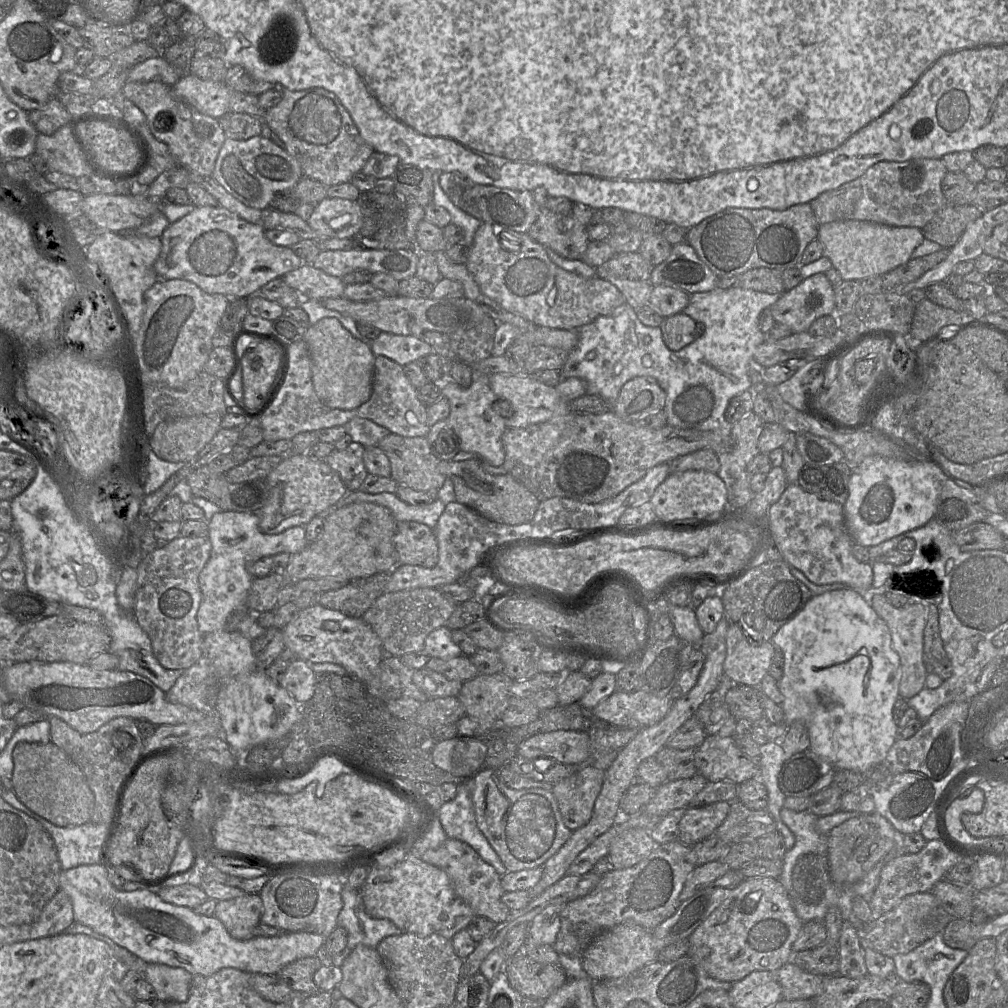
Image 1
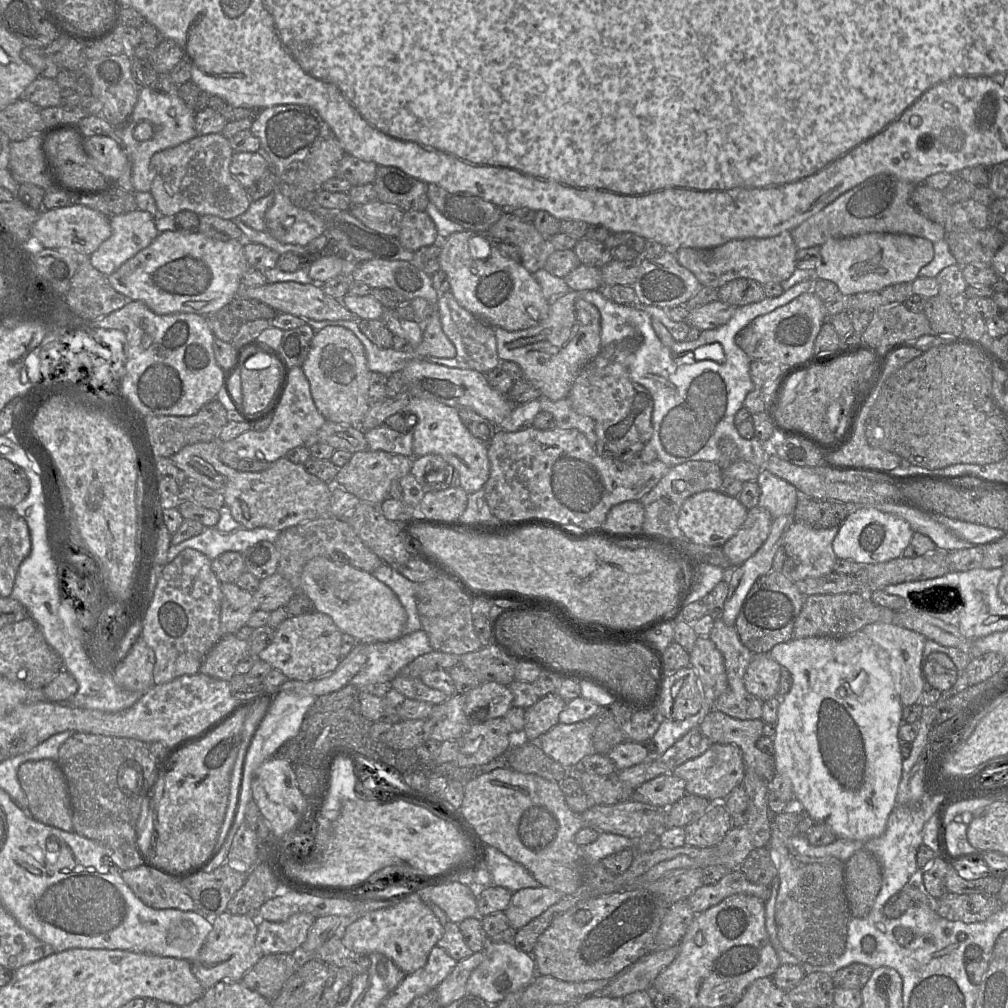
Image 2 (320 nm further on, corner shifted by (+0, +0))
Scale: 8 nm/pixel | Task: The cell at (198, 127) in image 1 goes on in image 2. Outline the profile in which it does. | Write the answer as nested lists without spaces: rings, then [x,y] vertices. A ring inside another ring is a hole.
[[[222,133],[198,135],[176,147],[155,153],[149,163],[149,170],[154,173],[150,193],[158,213],[174,217],[180,211],[189,210],[199,216],[239,219],[252,201],[247,190],[230,173],[233,154],[229,139]]]

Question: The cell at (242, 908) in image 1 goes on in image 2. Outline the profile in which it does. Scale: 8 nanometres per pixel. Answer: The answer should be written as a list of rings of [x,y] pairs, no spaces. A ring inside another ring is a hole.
[[[226,911],[215,918],[198,957],[192,962],[192,972],[204,990],[221,981],[241,982],[244,975],[258,962],[262,953],[256,944],[257,924],[255,917]]]

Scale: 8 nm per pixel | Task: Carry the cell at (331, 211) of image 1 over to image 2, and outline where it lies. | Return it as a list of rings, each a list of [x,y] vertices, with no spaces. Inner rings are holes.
[[[281,188],[274,190],[274,200],[265,213],[267,231],[279,242],[301,247],[325,232],[325,224],[312,212],[292,204]]]

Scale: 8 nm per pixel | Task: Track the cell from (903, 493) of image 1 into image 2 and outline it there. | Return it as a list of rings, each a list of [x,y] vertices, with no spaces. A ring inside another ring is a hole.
[[[870,506],[852,507],[852,512],[839,526],[832,547],[837,558],[861,564],[881,563],[902,556],[913,533],[910,525],[901,517]]]

